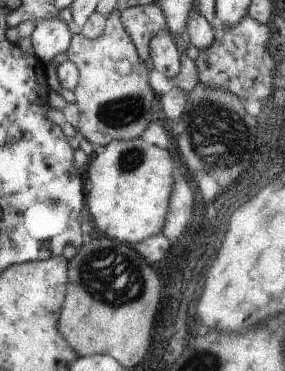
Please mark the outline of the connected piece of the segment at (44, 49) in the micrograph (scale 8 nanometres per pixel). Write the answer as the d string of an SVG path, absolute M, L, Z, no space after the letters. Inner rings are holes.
M59 17L35 21L36 28L31 35L34 54L48 64L59 52L66 52L74 34Z

